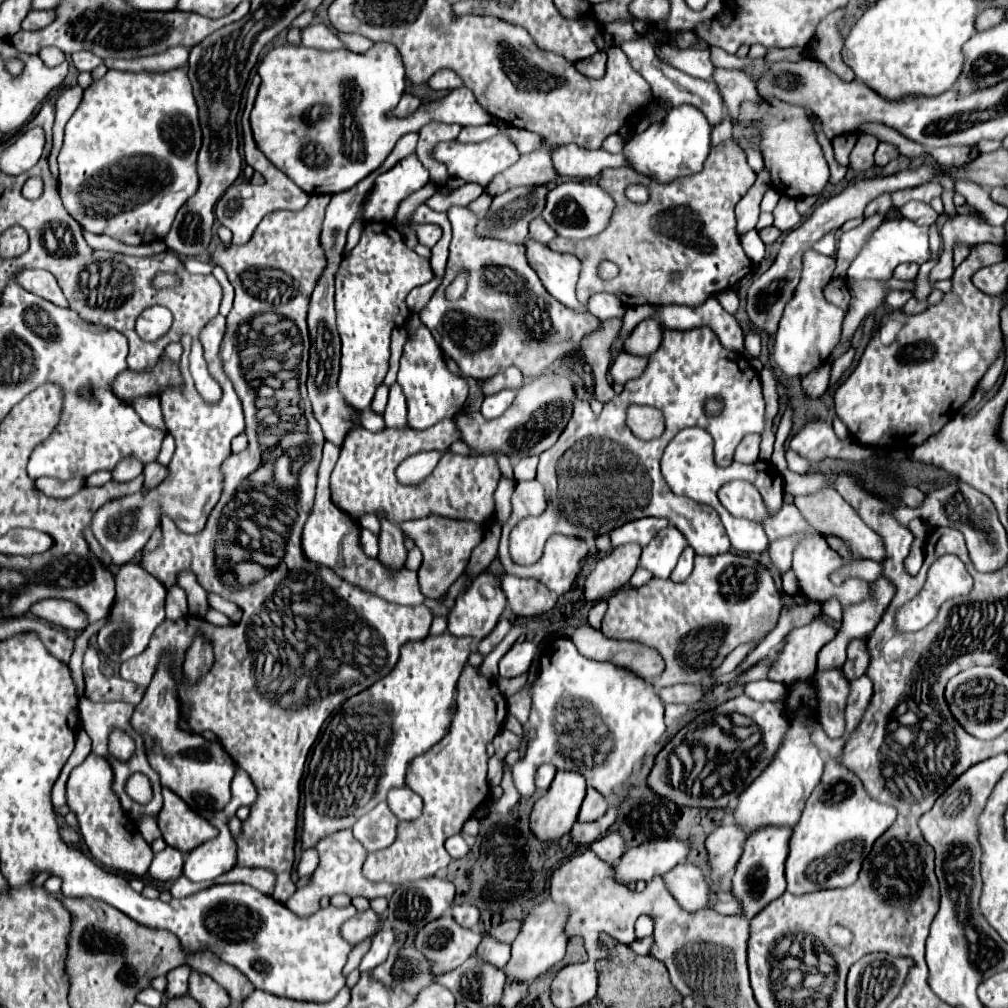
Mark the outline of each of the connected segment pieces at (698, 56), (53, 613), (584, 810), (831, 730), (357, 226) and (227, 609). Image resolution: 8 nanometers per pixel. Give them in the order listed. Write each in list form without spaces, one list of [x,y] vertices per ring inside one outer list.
[[[666,43],[666,45],[658,47],[656,53],[664,63],[670,63],[672,67],[676,67],[688,75],[694,75],[698,79],[712,79],[714,65],[712,65],[706,49],[702,49],[702,51],[698,51],[698,49],[678,51]]]
[[[56,599],[38,601],[30,609],[30,613],[36,615],[38,619],[44,619],[44,621],[58,625],[58,627],[64,627],[64,629],[82,631],[86,627],[84,613],[70,601],[56,601]]]
[[[588,787],[586,791],[586,797],[584,797],[584,803],[580,807],[580,813],[578,813],[578,821],[584,823],[584,821],[596,821],[600,819],[608,809],[608,803],[602,799],[602,795],[598,795],[596,789]]]
[[[831,669],[817,672],[815,683],[819,691],[818,721],[828,733],[828,737],[844,735],[844,705],[848,697],[850,683],[842,671]]]
[[[358,219],[352,223],[350,231],[348,231],[348,243],[346,243],[346,253],[352,251],[356,247],[356,243],[360,241],[360,235],[362,235],[362,229],[364,229],[364,223]]]
[[[208,593],[208,603],[210,603],[212,609],[216,609],[216,611],[220,611],[224,615],[232,615],[232,613],[238,611],[236,603],[232,603],[232,601],[228,601],[228,599],[220,597],[220,595],[214,595],[214,593]]]

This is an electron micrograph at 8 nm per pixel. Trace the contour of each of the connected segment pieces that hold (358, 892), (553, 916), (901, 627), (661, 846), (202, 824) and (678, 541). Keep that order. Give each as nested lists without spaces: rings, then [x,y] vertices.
[[[344,829],[344,831],[338,831],[330,837],[324,837],[322,841],[318,841],[316,845],[318,853],[320,853],[320,863],[314,871],[314,877],[312,881],[298,889],[286,903],[286,907],[296,913],[298,917],[310,917],[312,913],[316,913],[320,907],[320,899],[324,895],[332,897],[336,893],[346,893],[350,897],[366,897],[366,899],[376,899],[376,897],[390,897],[390,893],[394,893],[394,885],[390,883],[372,883],[372,881],[366,881],[366,877],[362,875],[362,863],[366,859],[366,849],[362,847],[362,843],[352,835],[350,829]]]
[[[550,899],[536,905],[530,911],[530,915],[524,919],[520,935],[512,943],[512,957],[504,965],[506,981],[510,981],[510,983],[526,983],[526,981],[532,983],[542,973],[546,973],[552,965],[562,961],[562,957],[566,953],[566,943],[568,943],[566,935],[562,933],[564,921],[566,921],[566,909],[554,905],[554,901],[550,901]]]
[[[954,555],[938,557],[932,563],[932,567],[928,569],[928,579],[926,579],[926,585],[924,585],[922,593],[918,593],[918,597],[914,597],[912,601],[908,601],[906,605],[902,605],[896,611],[896,629],[898,631],[918,631],[918,629],[922,629],[924,625],[928,625],[938,615],[942,603],[946,603],[948,599],[954,599],[954,597],[968,595],[970,591],[972,591],[972,577],[966,571],[964,563]]]
[[[678,839],[648,841],[638,847],[630,847],[614,865],[614,879],[622,885],[650,881],[684,861],[686,853],[688,845]]]
[[[162,789],[164,807],[158,813],[158,827],[166,845],[190,853],[204,841],[218,835],[218,829],[212,827],[204,817],[194,813],[176,793]]]
[[[668,525],[642,549],[640,567],[652,571],[656,577],[668,579],[686,545],[686,537],[674,525]]]

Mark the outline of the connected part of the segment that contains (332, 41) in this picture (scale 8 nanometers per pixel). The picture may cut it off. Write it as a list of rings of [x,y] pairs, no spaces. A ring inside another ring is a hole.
[[[322,23],[308,25],[306,29],[302,29],[302,45],[314,47],[314,49],[340,49],[342,47],[336,33]]]

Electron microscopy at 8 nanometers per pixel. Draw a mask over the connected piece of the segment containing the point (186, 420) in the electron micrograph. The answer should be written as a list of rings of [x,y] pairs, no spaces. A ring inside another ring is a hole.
[[[218,315],[198,335],[198,339],[204,347],[204,359],[208,361],[208,371],[222,387],[222,399],[218,403],[212,403],[212,405],[206,403],[200,397],[200,393],[194,389],[194,381],[188,371],[188,355],[190,355],[190,347],[192,347],[192,337],[186,335],[180,341],[184,347],[184,353],[180,359],[184,387],[168,389],[160,397],[166,429],[168,429],[168,433],[172,433],[174,441],[176,441],[176,453],[168,465],[168,469],[170,469],[168,479],[162,481],[162,485],[158,485],[156,489],[150,489],[150,491],[142,489],[134,495],[106,503],[102,509],[98,509],[98,513],[92,519],[94,537],[98,539],[104,553],[108,553],[108,557],[112,559],[110,561],[112,565],[120,567],[120,565],[132,561],[140,553],[140,549],[148,543],[148,539],[154,533],[162,515],[170,515],[176,521],[178,529],[184,533],[190,533],[190,535],[200,533],[208,521],[210,511],[214,509],[214,505],[220,499],[220,493],[222,493],[220,465],[230,455],[230,441],[244,431],[242,403],[232,387],[232,381],[224,373],[222,361],[218,357],[220,343],[224,337],[224,325],[226,325],[226,319],[222,315]]]

